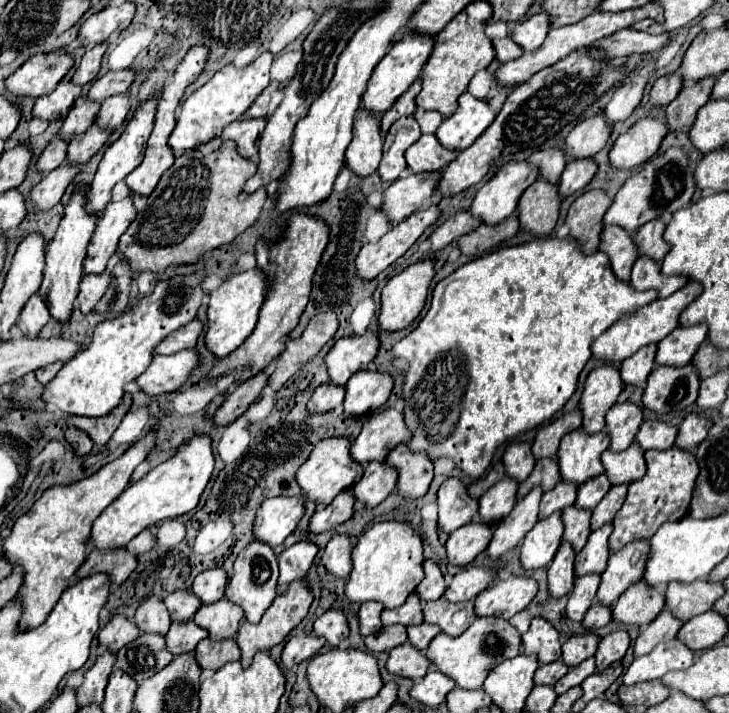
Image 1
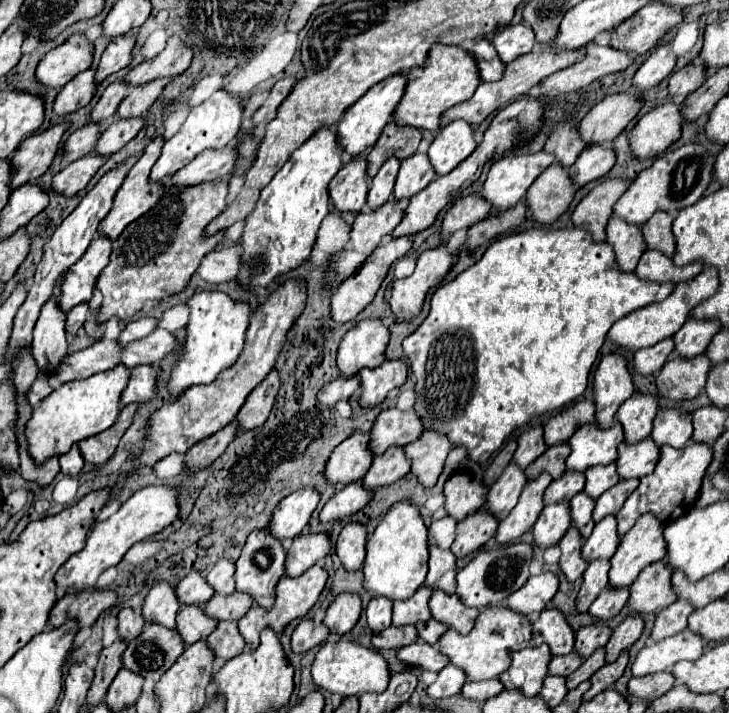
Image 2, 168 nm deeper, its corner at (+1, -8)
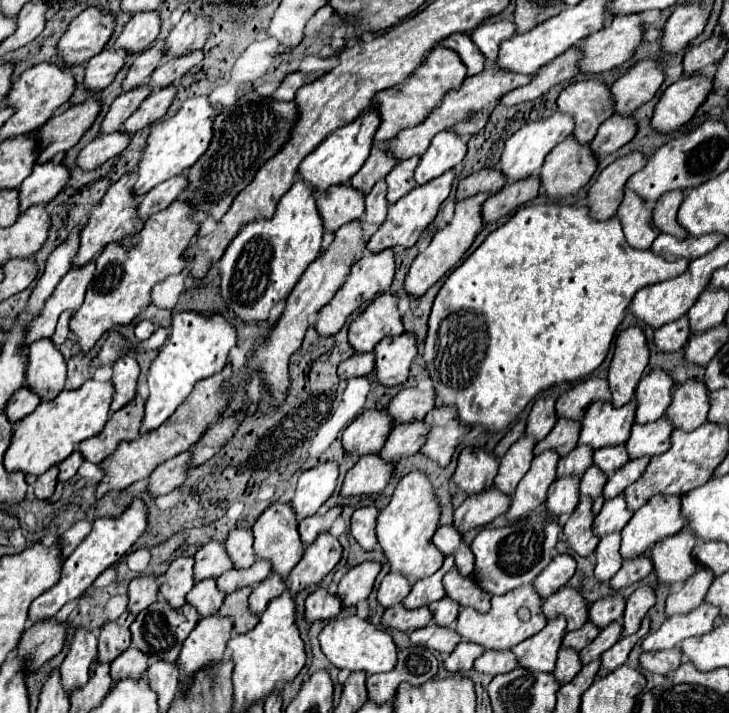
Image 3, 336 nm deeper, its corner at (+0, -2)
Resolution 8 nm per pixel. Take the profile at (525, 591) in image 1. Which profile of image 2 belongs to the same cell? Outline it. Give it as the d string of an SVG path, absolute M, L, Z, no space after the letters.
M553 572L531 576L521 590L509 596L507 606L515 608L517 612L523 612L525 616L529 616L529 620L535 620L535 616L539 616L539 612L545 610L545 606L553 600L557 588L559 578Z

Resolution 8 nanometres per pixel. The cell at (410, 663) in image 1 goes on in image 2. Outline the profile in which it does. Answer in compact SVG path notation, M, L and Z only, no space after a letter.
M419 640L419 642L413 642L409 646L403 646L399 652L397 652L397 658L405 664L413 664L413 666L421 666L425 670L433 670L433 672L439 672L445 664L449 664L449 658L439 652L435 646Z

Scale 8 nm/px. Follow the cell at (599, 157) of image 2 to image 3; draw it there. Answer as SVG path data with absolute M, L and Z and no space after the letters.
M610 116L598 128L594 142L590 142L590 150L598 158L608 156L608 154L616 152L620 146L628 144L634 138L634 134L636 134L636 120L632 116L630 118Z

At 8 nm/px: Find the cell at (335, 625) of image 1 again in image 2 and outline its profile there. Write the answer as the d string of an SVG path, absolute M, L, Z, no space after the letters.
M341 592L327 608L323 624L327 624L331 632L347 634L357 624L359 616L361 616L361 598L353 592Z

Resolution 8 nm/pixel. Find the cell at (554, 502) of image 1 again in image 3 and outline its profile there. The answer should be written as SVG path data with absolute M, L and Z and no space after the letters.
M576 446L570 454L560 458L556 478L568 476L568 474L572 474L572 476L584 474L584 470L588 470L588 466L592 466L592 448Z

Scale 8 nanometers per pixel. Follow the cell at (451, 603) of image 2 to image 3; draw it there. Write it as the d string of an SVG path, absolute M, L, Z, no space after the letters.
M452 568L444 576L444 590L446 590L446 596L452 598L454 602L458 602L462 608L472 606L474 610L478 610L482 614L490 610L490 596L478 588L478 584L472 576L462 578L456 572L456 568Z

